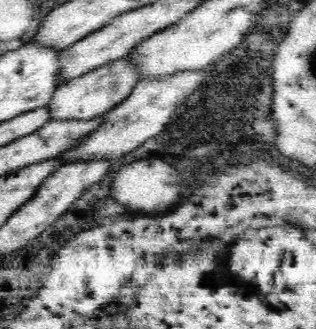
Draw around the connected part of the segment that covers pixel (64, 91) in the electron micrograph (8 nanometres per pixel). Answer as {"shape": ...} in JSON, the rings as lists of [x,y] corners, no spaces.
{"shape":[[[129,55],[116,59],[108,65],[102,65],[90,73],[84,73],[78,79],[72,79],[64,85],[58,86],[49,103],[52,120],[92,120],[98,115],[108,113],[120,101],[124,101],[133,91],[133,87],[140,82],[139,69]]]}

